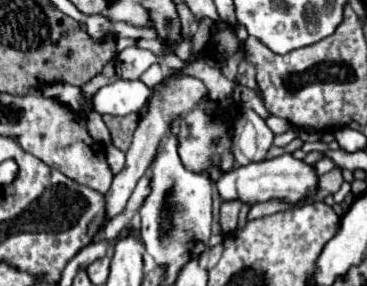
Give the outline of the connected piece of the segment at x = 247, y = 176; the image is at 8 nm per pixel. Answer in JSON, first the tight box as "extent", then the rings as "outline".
{"extent":[214,153,318,205],"outline":[[[284,153],[274,159],[264,159],[258,163],[250,163],[246,167],[238,167],[230,173],[222,173],[214,181],[214,185],[224,203],[240,201],[244,205],[254,205],[254,203],[276,199],[288,205],[296,205],[304,201],[308,195],[314,195],[318,191],[318,173],[314,165],[308,165],[302,159],[296,159],[294,155]]]}

